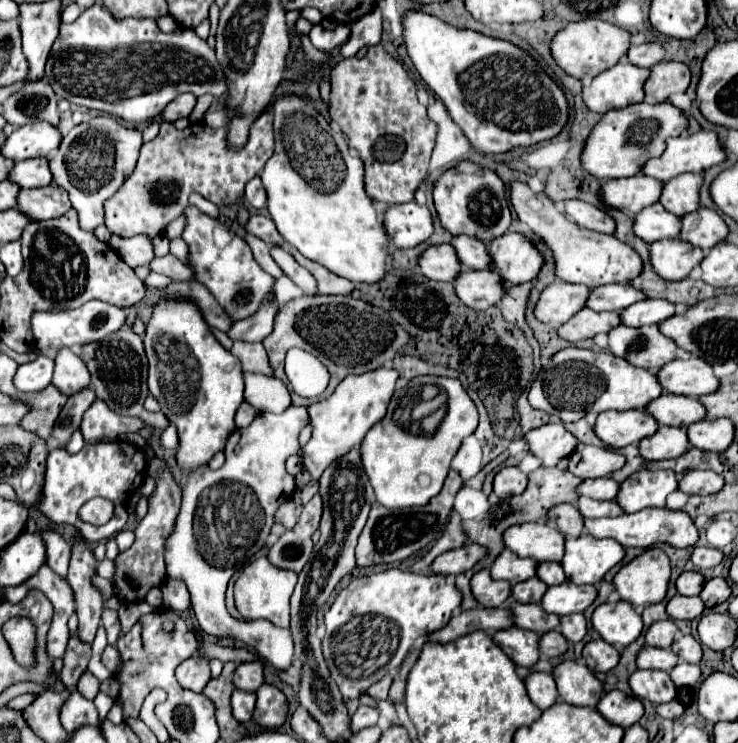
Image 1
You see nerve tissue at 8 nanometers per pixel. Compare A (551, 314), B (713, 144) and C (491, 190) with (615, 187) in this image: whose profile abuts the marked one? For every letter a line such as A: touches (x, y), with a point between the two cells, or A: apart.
A: apart
B: touches (653, 177)
C: apart

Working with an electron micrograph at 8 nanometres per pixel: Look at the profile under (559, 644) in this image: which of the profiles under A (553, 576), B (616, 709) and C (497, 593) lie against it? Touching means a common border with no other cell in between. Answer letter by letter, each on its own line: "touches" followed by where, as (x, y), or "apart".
A: apart
B: apart
C: apart

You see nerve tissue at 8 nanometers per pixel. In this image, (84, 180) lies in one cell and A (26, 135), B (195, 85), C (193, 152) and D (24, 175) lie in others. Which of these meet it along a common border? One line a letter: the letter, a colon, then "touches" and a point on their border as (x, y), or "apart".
A: touches (57, 147)
B: touches (121, 120)
C: touches (121, 185)
D: touches (50, 170)

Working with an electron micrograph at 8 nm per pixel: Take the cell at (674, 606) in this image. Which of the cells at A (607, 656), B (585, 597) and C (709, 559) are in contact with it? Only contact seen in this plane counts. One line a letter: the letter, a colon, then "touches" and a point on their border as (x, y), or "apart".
A: apart
B: apart
C: apart

